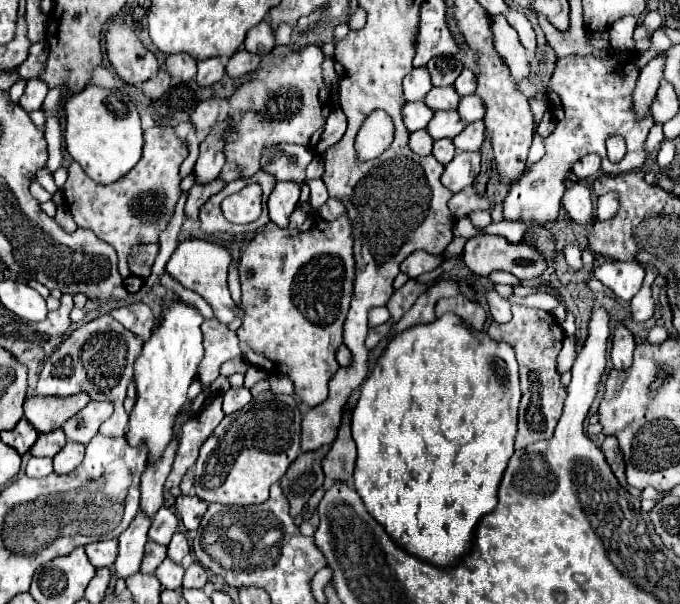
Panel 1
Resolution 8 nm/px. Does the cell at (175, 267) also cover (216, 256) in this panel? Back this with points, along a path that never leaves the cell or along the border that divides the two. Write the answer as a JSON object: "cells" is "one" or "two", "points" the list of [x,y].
{"cells":"one","points":[[186,251]]}

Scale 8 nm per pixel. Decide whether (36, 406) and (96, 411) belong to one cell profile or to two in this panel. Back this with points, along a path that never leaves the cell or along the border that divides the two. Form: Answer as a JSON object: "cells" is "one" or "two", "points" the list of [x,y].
{"cells":"two","points":[[62,429],[64,424],[75,413],[82,410],[91,399]]}

